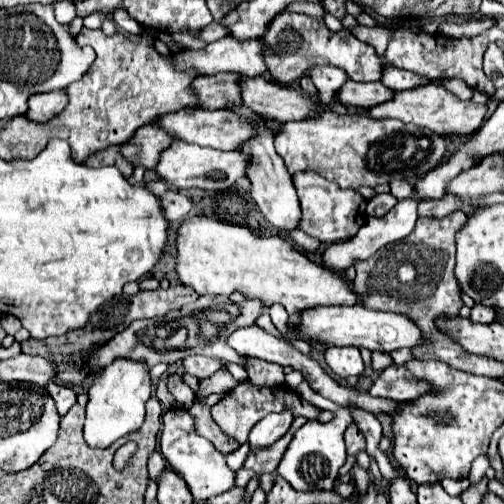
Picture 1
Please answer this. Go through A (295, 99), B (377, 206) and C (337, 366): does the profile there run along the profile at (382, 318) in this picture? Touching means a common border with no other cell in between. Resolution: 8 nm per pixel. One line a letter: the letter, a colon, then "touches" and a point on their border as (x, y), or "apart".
A: apart
B: apart
C: touches (344, 346)

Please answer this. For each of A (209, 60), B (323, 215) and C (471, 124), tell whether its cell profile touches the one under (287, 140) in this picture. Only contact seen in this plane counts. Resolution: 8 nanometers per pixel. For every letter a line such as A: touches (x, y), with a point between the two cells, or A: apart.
A: apart
B: touches (325, 178)
C: touches (406, 122)

